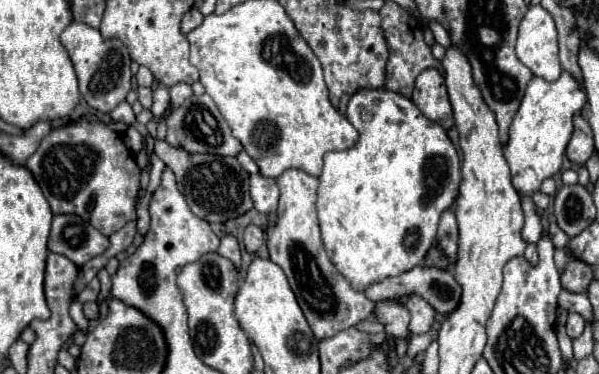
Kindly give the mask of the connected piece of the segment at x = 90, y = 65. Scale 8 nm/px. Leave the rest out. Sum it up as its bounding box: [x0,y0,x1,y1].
[61,22,131,112]

